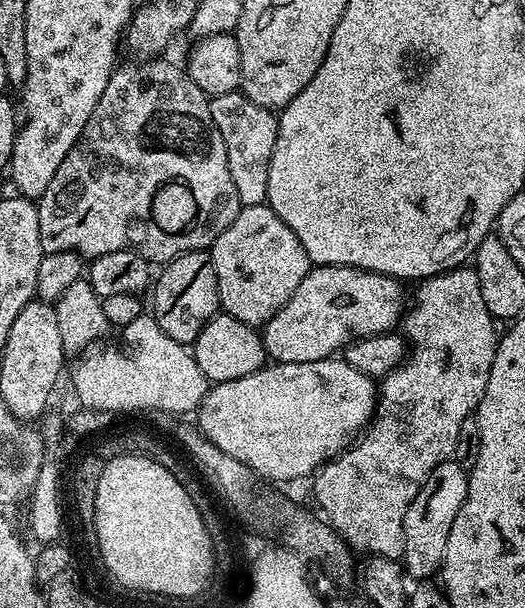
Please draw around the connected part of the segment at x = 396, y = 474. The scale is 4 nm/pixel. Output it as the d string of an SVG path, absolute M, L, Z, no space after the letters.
M462 264L455 270L448 270L445 274L437 274L433 278L424 279L418 286L421 287L414 294L412 291L411 305L403 314L403 327L405 326L403 334L411 343L411 349L408 351L405 361L380 379L377 407L373 409L373 417L369 419L368 427L364 433L342 454L325 463L311 478L313 498L321 505L322 511L320 510L320 513L324 520L342 535L346 544L352 547L354 551L360 552L362 550L365 556L374 558L403 559L403 516L407 516L407 508L411 504L411 500L415 500L419 488L423 488L429 473L439 464L448 462L453 458L455 439L459 436L459 428L463 425L463 420L467 420L476 411L478 404L483 400L483 392L487 392L487 376L491 376L491 368L493 367L499 341L499 330L493 327L496 326L495 319L487 312L487 304L483 304L483 296L479 293L479 276L476 269Z

